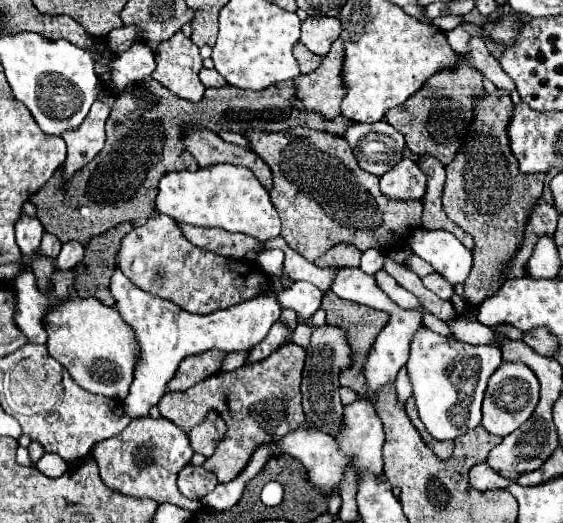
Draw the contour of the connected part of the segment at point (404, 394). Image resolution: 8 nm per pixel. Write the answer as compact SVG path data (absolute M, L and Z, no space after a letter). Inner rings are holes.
M405 368L399 370L397 380L395 380L395 388L397 388L397 400L399 400L401 404L405 404L405 402L411 398L411 384L409 384L407 370L405 370Z

